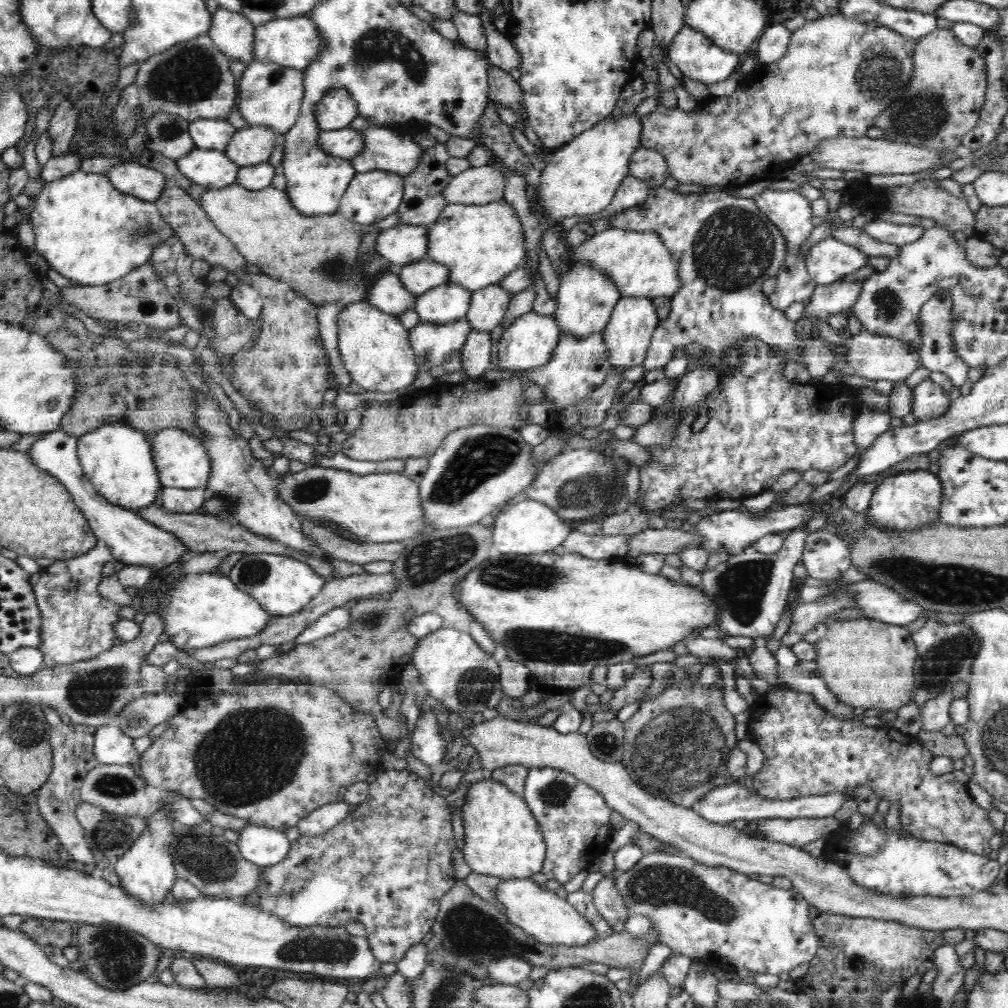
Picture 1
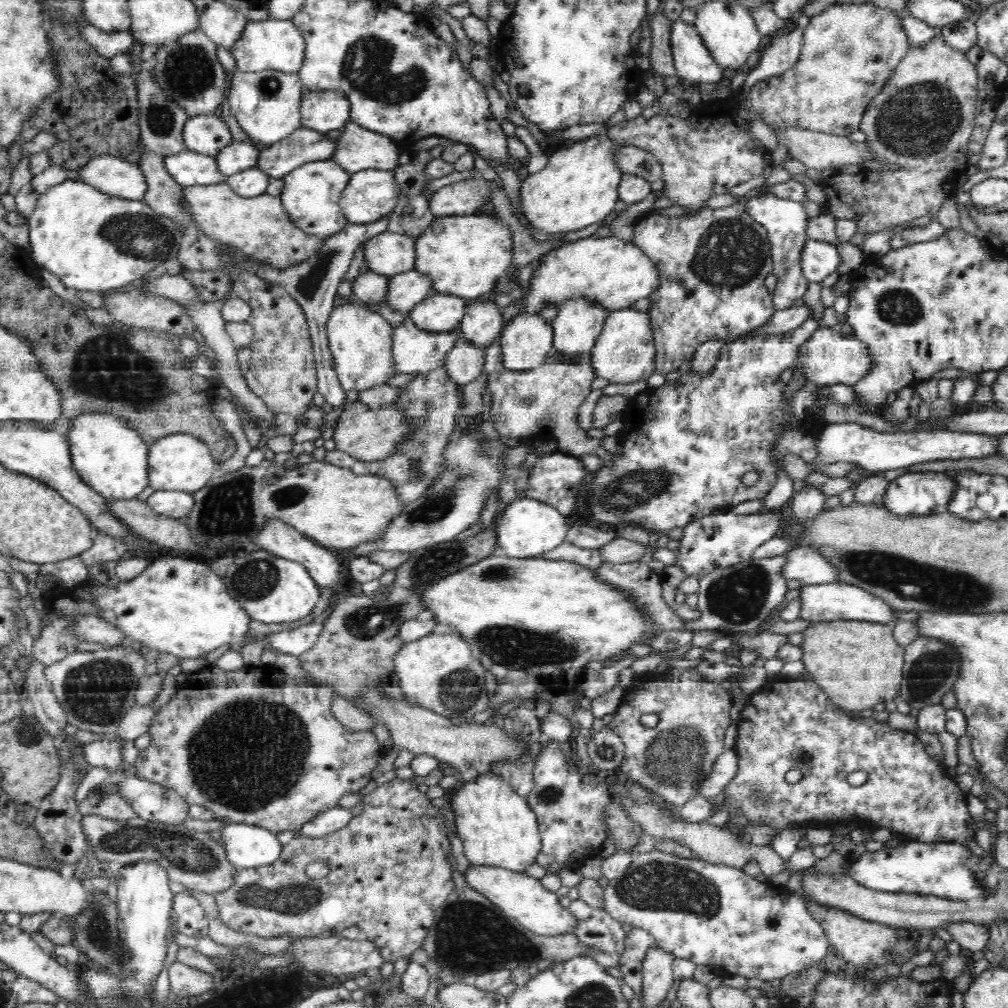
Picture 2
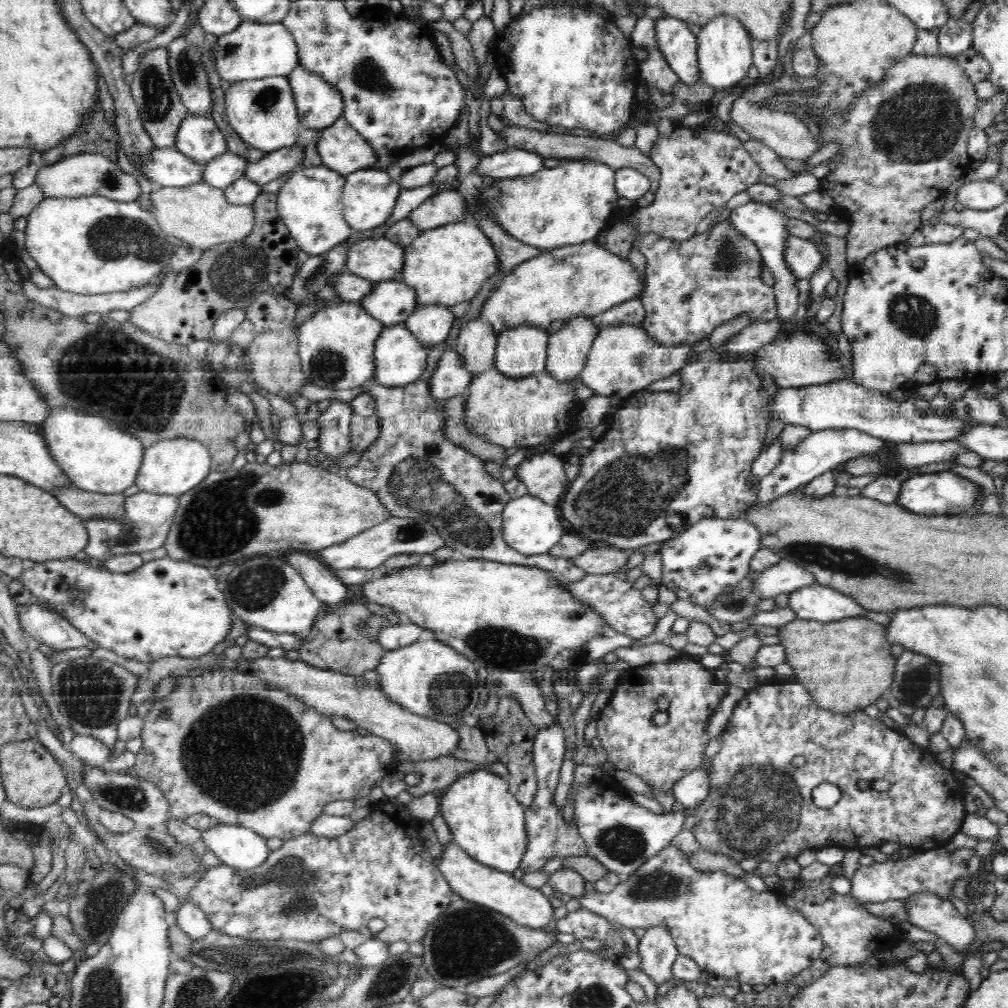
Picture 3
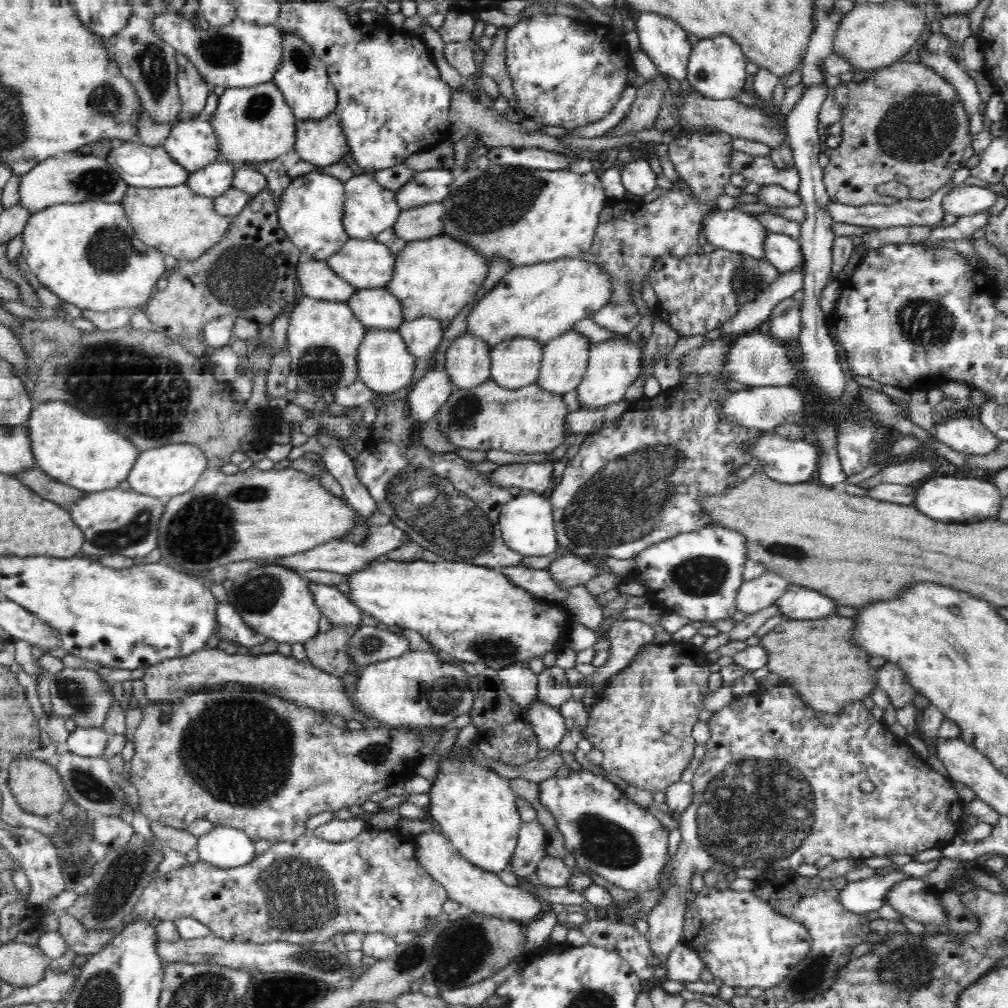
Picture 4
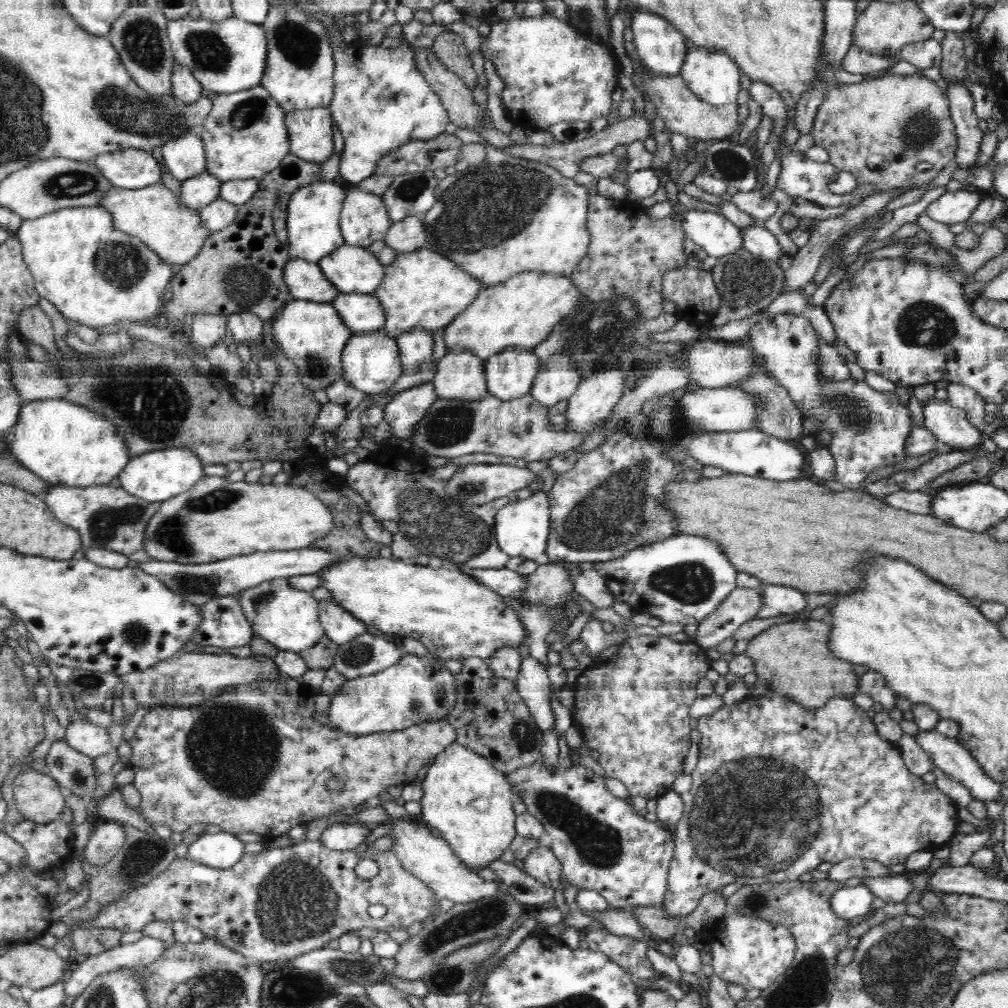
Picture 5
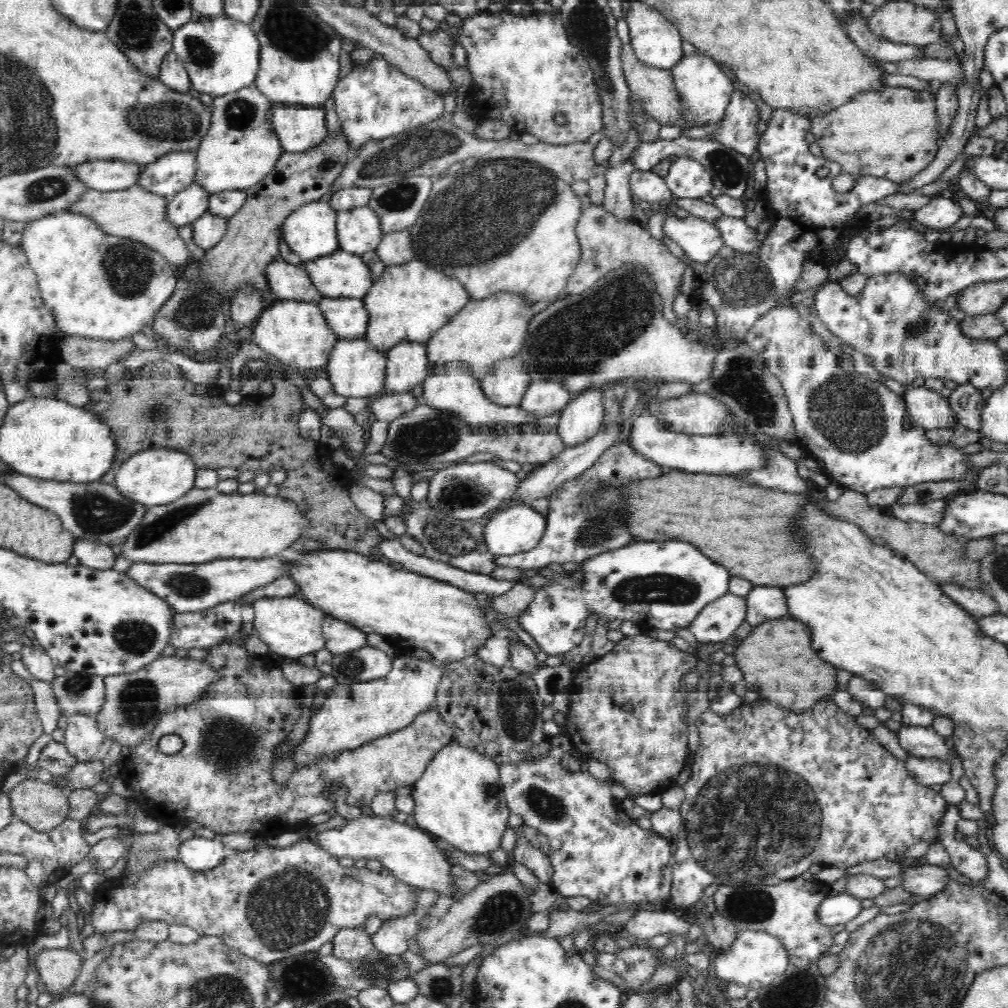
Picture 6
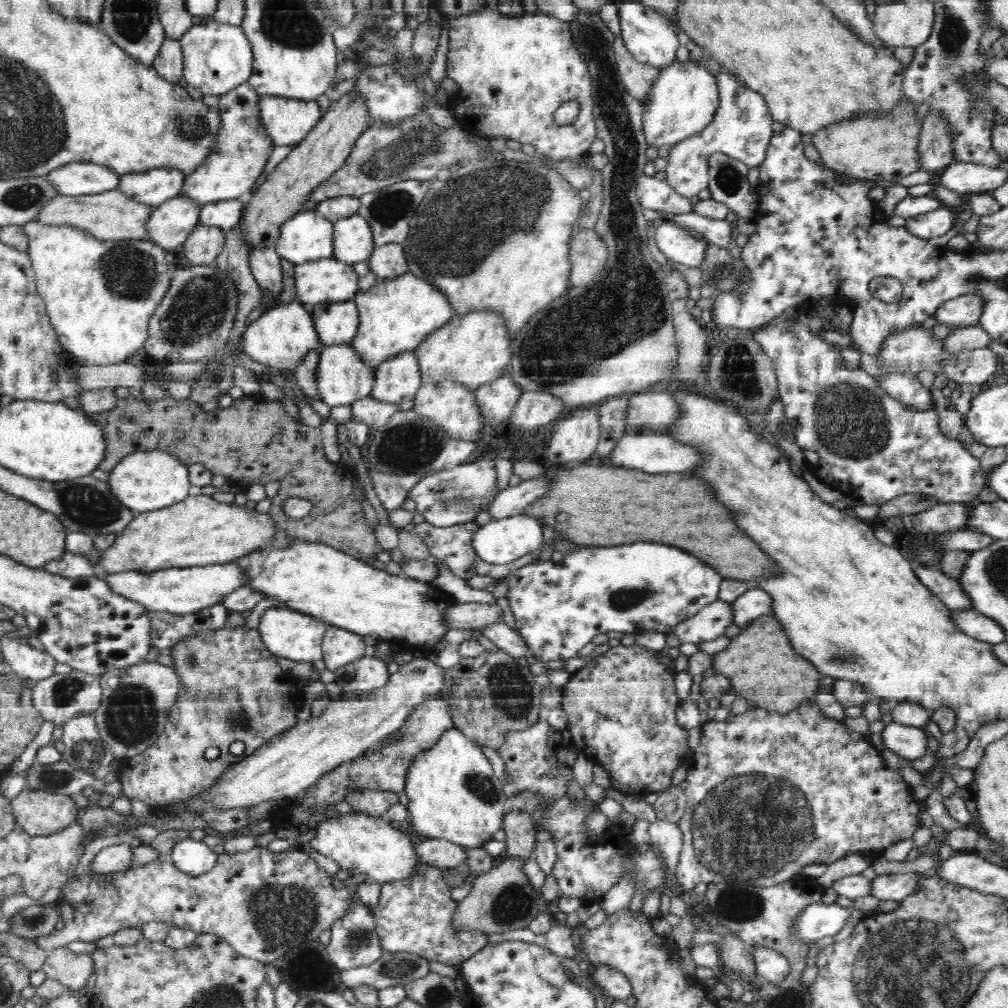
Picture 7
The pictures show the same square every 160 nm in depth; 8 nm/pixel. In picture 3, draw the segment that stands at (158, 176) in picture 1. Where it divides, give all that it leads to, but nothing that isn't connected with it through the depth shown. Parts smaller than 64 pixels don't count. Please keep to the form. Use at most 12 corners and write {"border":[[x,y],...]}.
{"border":[[103,154],[60,159],[35,175],[43,198],[136,201],[140,184]]}

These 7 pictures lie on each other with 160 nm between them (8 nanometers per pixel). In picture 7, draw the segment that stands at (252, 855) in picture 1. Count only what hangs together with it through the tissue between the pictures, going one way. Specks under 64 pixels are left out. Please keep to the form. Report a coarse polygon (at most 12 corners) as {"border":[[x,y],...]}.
{"border":[[186,837],[169,860],[182,872],[210,872],[218,855],[203,840]]}

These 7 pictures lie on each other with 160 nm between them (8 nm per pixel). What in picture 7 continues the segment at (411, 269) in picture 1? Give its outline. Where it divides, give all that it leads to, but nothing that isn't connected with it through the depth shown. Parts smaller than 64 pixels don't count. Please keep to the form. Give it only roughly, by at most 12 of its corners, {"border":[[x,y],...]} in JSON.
{"border":[[354,300],[311,307],[323,346],[349,343],[359,329]]}

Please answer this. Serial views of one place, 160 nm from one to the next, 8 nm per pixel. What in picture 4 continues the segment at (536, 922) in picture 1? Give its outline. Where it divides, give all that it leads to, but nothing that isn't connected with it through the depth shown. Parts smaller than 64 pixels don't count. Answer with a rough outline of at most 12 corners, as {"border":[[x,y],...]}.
{"border":[[414,836],[416,861],[464,910],[530,922],[542,902],[472,865],[448,837]]}

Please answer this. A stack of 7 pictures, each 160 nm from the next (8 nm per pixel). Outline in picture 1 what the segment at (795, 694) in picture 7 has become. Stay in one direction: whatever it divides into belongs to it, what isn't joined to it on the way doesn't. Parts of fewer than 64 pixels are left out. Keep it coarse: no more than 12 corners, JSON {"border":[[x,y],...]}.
{"border":[[832,622],[819,674],[849,707],[897,711],[918,656],[905,626]]}

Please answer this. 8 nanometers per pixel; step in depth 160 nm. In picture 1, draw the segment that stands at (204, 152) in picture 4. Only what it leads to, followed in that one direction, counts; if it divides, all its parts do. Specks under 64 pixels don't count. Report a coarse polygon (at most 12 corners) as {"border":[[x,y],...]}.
{"border":[[227,119],[189,123],[196,148],[225,149],[237,130]]}

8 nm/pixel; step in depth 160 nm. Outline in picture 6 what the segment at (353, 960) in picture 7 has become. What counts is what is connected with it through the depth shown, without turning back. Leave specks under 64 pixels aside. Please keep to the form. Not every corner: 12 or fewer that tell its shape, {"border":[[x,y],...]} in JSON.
{"border":[[364,926],[342,928],[332,953],[356,960],[375,950]]}

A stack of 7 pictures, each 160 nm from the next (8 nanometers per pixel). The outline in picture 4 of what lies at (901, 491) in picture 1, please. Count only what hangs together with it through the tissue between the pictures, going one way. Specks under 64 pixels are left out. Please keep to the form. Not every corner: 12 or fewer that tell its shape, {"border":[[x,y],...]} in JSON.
{"border":[[942,474],[913,494],[932,519],[997,519],[1002,495],[989,478]]}

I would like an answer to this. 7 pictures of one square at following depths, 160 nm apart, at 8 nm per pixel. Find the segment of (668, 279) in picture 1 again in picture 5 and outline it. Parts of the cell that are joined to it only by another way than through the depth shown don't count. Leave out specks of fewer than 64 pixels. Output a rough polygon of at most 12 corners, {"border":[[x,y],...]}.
{"border":[[522,272],[444,327],[486,361],[532,349],[583,302],[570,277]]}

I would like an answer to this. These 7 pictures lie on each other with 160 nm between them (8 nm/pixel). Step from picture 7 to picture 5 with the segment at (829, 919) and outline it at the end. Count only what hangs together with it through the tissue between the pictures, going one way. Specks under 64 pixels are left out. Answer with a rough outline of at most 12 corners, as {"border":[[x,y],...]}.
{"border":[[867,885],[839,888],[831,909],[846,919],[857,919],[872,908]]}

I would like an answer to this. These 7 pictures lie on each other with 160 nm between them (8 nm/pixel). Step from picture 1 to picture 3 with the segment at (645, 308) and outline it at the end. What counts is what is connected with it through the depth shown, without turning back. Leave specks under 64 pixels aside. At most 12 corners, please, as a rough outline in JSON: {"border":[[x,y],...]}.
{"border":[[640,324],[599,330],[580,381],[626,400],[680,374],[690,346]]}

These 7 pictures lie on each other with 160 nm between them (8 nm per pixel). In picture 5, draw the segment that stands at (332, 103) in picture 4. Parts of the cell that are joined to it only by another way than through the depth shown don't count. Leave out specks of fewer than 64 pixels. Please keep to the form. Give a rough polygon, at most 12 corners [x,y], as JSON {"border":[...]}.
{"border":[[298,4],[260,24],[260,85],[286,112],[328,107],[328,34]]}

